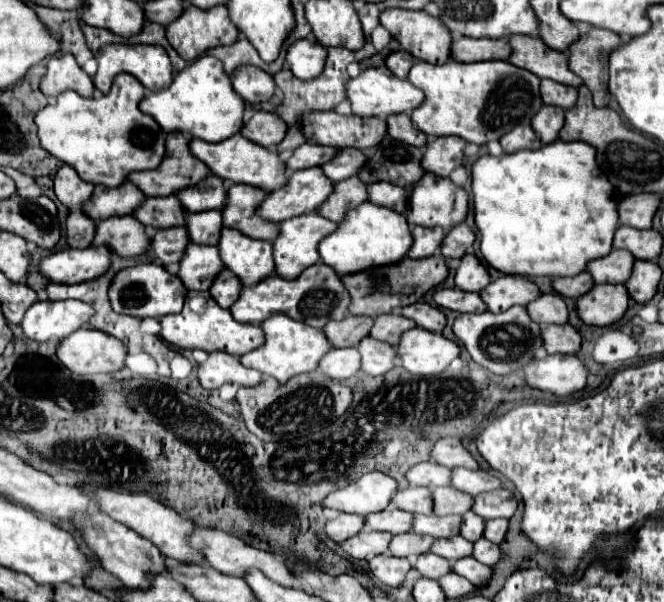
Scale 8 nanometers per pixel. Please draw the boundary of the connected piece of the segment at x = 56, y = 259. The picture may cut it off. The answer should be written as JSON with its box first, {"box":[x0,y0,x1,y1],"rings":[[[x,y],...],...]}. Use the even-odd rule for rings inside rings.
{"box":[40,247,112,285],"rings":[[[106,247],[64,249],[40,261],[40,271],[60,285],[74,285],[102,277],[112,265],[112,251]]]}

